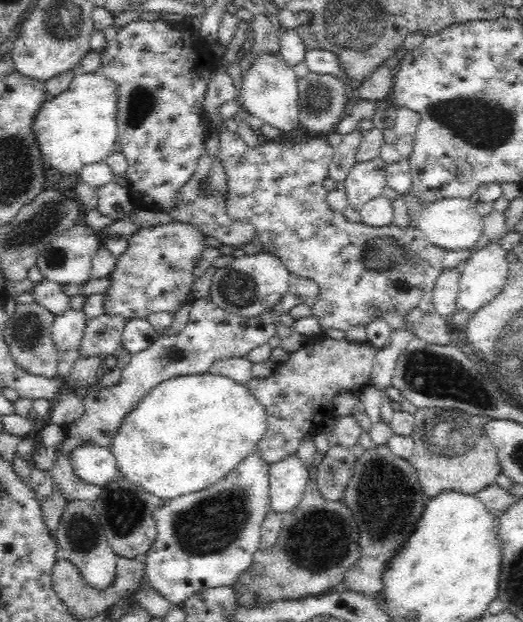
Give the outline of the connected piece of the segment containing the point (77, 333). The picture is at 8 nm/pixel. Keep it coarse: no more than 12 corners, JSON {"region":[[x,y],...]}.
{"region":[[68,308],[58,315],[52,334],[60,352],[81,344],[86,312]]}

